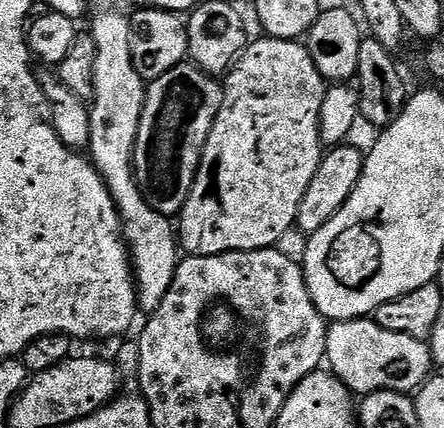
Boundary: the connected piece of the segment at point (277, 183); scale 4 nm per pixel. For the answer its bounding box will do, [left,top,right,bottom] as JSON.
[178,37,326,255]

